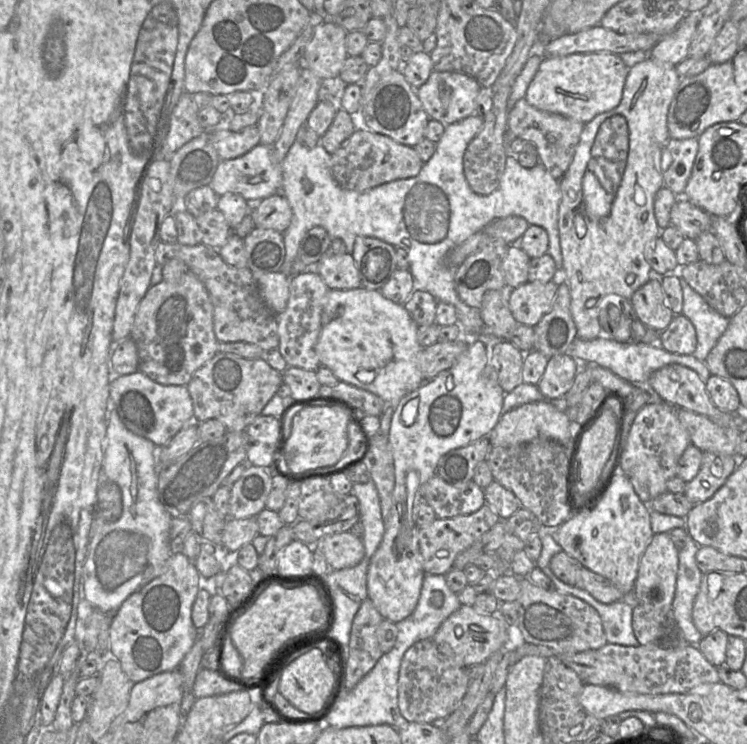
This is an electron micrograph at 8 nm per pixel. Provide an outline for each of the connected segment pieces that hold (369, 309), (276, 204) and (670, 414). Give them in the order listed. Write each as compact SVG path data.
M331 289L323 307L316 353L321 366L329 368L339 381L374 393L387 405L397 405L401 398L425 382L419 368L419 356L424 348L418 342L417 333L418 325L404 305L387 299L381 290Z
M281 193L253 203L252 216L256 227L284 233L292 221L292 208Z
M657 396L637 411L620 460L634 491L645 504L668 492L667 481L677 475L677 465L685 449L691 444L689 434L678 419L677 409Z

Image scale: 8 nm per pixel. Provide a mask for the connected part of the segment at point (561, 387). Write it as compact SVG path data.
M570 354L549 358L545 372L537 384L545 400L565 397L580 368L581 363Z

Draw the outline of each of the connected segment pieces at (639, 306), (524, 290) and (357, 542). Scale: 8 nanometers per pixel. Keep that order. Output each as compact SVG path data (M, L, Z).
M661 277L650 279L633 294L630 300L639 320L657 332L664 331L674 317L674 313L667 306L660 280Z
M555 280L546 283L528 281L508 289L509 309L517 323L535 327L552 308L557 288Z
M350 531L324 536L313 545L325 556L330 570L341 570L358 565L365 556L364 543Z

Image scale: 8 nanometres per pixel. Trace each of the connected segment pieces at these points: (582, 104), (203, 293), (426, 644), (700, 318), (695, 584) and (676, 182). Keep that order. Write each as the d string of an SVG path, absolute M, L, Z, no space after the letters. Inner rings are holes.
M611 52L574 53L565 57L544 56L524 99L538 110L586 124L597 115L619 105L629 69L619 55Z
M188 269L175 283L162 280L150 286L135 314L130 338L138 349L138 369L163 385L188 385L194 372L219 352L219 341L213 329L213 305L203 283Z
M433 639L413 644L404 654L398 678L398 706L408 722L432 723L447 718L460 704L469 684L467 668L455 667L439 658Z
M680 278L680 283L683 291L682 315L691 321L697 335L697 347L692 355L700 361L705 361L728 328L730 318L712 309L683 278Z
M688 534L685 546L679 549L676 588L672 602L672 615L683 631L684 639L693 645L697 645L703 637L692 620L693 605L703 575L696 564L696 553L699 547L701 546Z
M670 138L666 148L672 156L672 162L663 173L664 187L670 189L677 197L684 197L684 191L698 152L698 139Z

